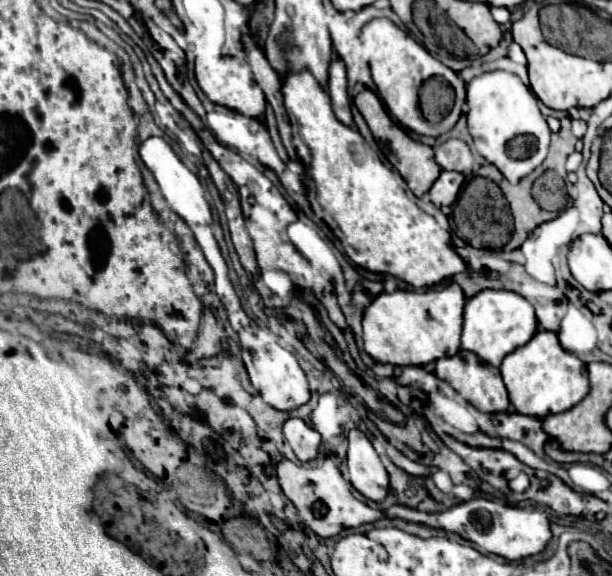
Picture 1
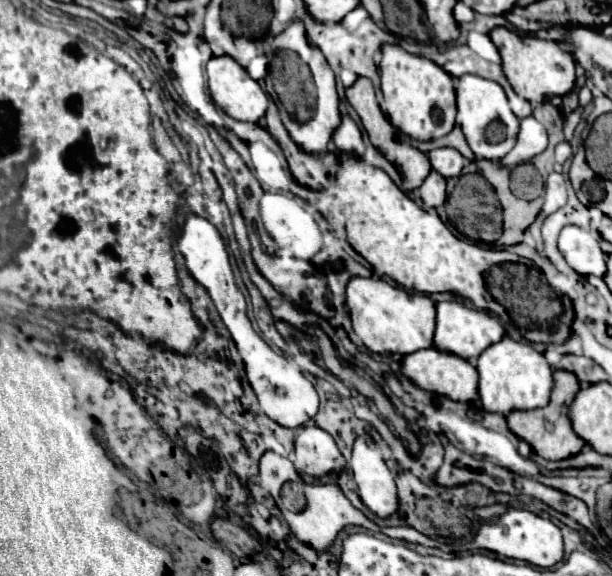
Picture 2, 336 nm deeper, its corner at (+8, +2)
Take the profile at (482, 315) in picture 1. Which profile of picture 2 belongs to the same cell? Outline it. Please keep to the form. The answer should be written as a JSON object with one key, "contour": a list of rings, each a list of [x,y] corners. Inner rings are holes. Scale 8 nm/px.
{"contour":[[[438,302],[436,304],[436,334],[434,334],[434,346],[442,352],[450,352],[456,354],[464,360],[468,360],[470,364],[476,366],[478,356],[492,344],[500,342],[502,336],[506,334],[504,326],[500,324],[500,320],[486,312],[486,310],[478,310],[478,308],[470,308],[462,302]]]}

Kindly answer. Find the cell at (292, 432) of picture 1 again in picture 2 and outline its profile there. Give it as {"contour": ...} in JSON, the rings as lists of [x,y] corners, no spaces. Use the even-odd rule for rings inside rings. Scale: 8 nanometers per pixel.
{"contour":[[[302,426],[294,438],[294,448],[298,458],[294,463],[300,473],[320,478],[344,468],[344,456],[334,438],[318,426]]]}

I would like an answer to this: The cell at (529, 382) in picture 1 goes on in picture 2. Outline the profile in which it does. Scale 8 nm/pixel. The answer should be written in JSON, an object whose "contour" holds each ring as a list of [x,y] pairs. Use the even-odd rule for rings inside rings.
{"contour":[[[504,336],[498,344],[492,344],[478,358],[478,394],[480,404],[486,412],[498,412],[508,416],[514,410],[544,408],[550,402],[550,392],[554,388],[552,368],[542,352],[534,350],[528,342],[516,342]]]}

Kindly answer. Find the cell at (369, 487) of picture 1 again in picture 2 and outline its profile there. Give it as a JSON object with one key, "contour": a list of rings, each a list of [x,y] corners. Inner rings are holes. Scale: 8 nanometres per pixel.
{"contour":[[[368,434],[356,438],[350,458],[350,470],[354,482],[358,484],[358,496],[376,516],[386,518],[396,512],[398,498],[394,476],[384,464],[380,448]]]}

